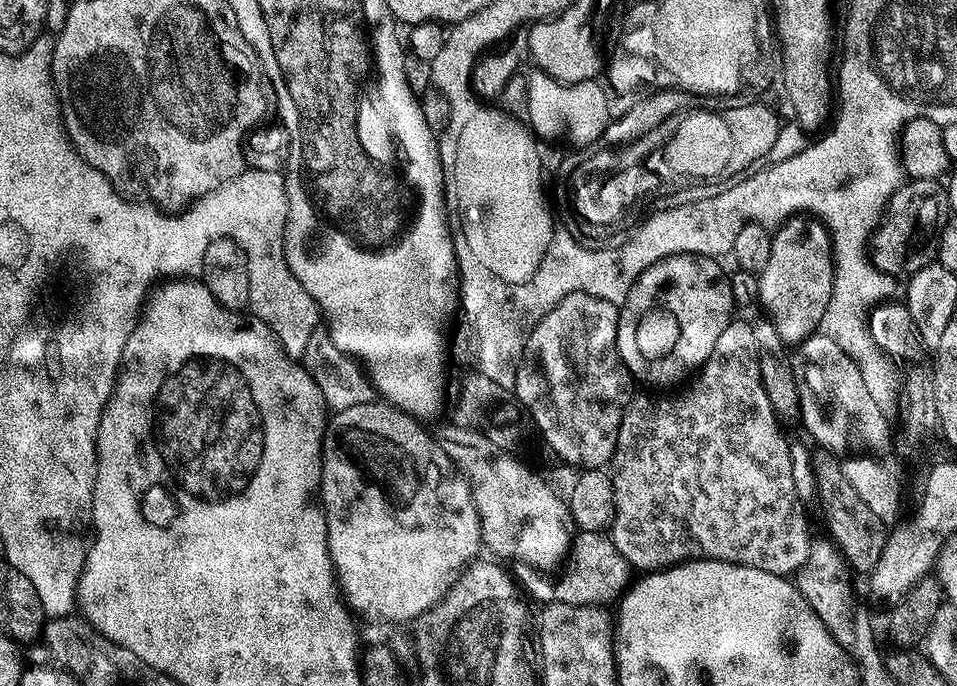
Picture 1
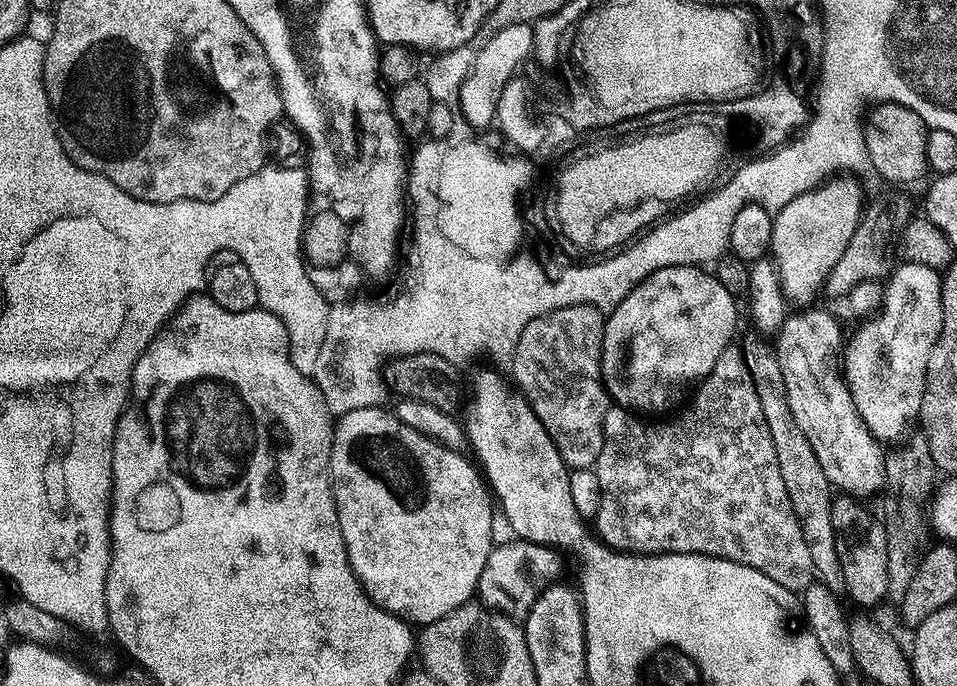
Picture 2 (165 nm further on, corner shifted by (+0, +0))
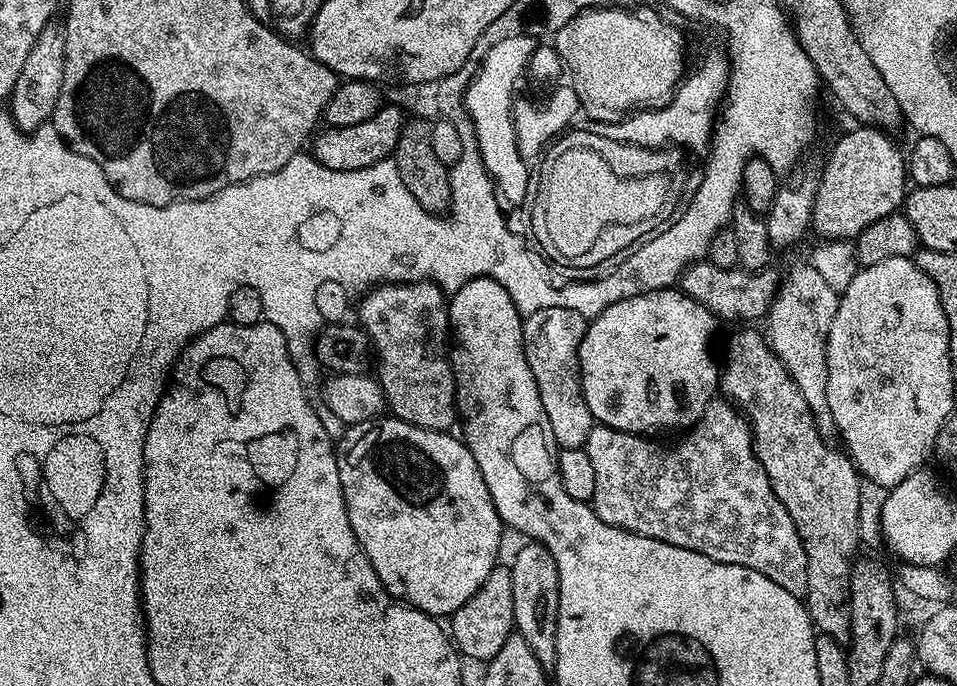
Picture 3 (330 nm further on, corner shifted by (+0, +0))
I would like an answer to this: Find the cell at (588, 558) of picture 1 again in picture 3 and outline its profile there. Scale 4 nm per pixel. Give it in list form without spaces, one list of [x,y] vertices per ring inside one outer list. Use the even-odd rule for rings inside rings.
[[[498,566],[482,582],[482,586],[450,617],[450,639],[461,657],[487,662],[493,660],[502,646],[513,635],[512,574],[507,567]]]

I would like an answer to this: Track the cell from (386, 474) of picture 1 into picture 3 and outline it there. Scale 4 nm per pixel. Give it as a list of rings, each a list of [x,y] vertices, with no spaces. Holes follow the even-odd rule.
[[[384,419],[367,420],[361,424],[345,427],[335,445],[336,455],[340,461],[338,478],[342,482],[346,514],[366,558],[370,558],[370,562],[389,596],[409,604],[412,608],[422,610],[428,616],[448,618],[480,589],[482,582],[486,582],[488,575],[498,567],[499,560],[496,559],[500,556],[500,531],[502,531],[500,515],[490,498],[490,490],[486,490],[486,478],[482,478],[482,470],[478,466],[478,462],[474,462],[474,454],[470,454],[463,439],[456,437],[455,440],[452,434],[432,432],[428,428],[408,424],[405,420]]]

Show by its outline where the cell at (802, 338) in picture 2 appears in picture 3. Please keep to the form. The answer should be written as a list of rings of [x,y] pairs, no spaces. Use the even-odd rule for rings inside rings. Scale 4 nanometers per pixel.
[[[803,262],[803,264],[794,265],[788,273],[787,271],[783,273],[779,291],[773,298],[772,305],[766,315],[766,322],[768,322],[766,339],[768,343],[776,351],[776,357],[782,362],[782,366],[786,366],[790,378],[798,386],[802,398],[806,398],[808,407],[816,414],[823,413],[828,406],[826,394],[826,378],[828,377],[827,338],[830,334],[830,322],[836,313],[837,303],[838,293],[830,290],[825,279],[818,274],[817,269],[812,268],[808,262]]]

